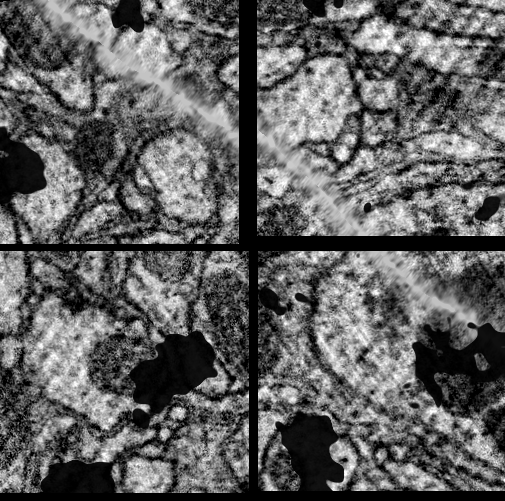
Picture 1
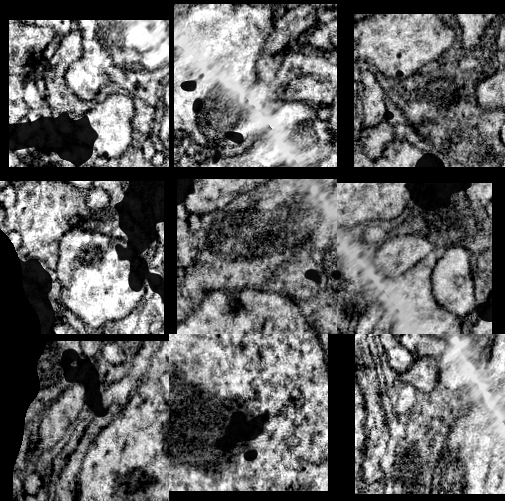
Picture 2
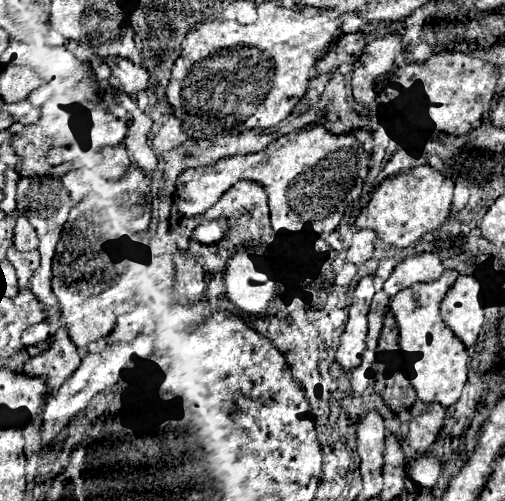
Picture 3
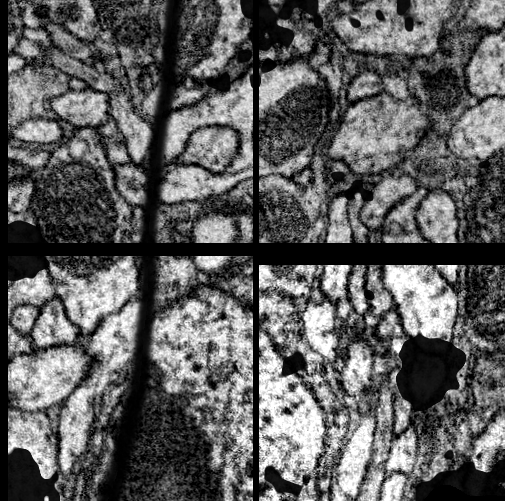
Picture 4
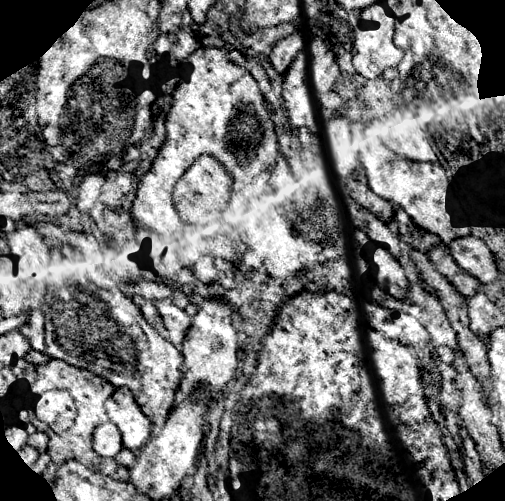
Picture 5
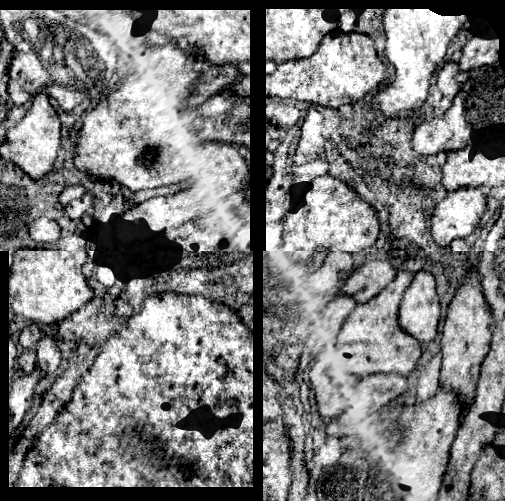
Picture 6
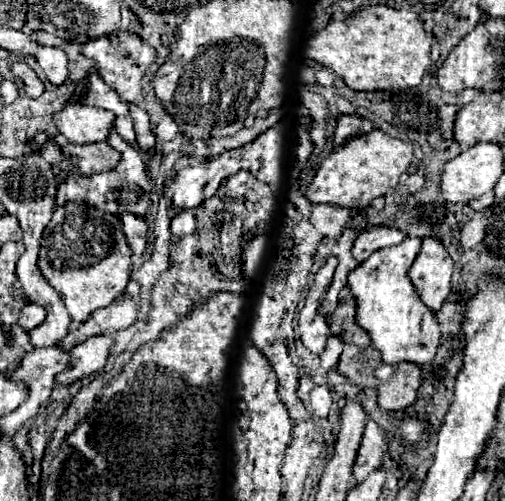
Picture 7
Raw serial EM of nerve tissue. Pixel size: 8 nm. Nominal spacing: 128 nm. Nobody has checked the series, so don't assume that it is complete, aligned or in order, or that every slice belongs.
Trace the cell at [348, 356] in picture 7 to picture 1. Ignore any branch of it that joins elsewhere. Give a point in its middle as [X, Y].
[376, 128]

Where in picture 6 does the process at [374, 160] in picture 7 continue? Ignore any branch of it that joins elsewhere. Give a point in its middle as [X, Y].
[331, 218]

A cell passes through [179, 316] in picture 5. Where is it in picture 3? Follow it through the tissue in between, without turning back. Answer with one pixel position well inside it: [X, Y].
[138, 323]

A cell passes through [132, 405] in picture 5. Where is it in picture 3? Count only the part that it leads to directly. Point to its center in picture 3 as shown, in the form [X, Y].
[56, 364]

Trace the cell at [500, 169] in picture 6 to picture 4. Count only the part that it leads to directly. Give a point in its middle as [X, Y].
[491, 72]

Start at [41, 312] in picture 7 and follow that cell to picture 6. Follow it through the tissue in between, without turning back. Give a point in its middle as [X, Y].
[29, 338]

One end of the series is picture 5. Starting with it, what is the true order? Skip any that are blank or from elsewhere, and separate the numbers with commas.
5, 4, 3, 7, 1, 2, 6

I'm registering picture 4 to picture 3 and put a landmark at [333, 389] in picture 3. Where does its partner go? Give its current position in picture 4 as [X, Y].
[320, 351]

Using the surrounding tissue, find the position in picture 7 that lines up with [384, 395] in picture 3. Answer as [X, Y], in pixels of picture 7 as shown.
[355, 357]

